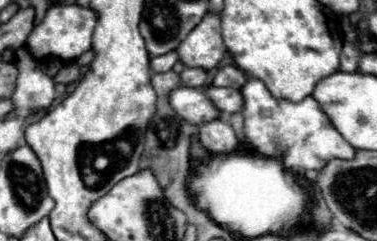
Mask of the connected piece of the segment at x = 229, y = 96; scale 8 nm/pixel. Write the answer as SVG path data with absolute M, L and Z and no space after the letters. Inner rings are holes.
M207 87L205 89L207 97L217 105L219 111L231 115L243 109L243 95L239 89L229 89L229 87Z

